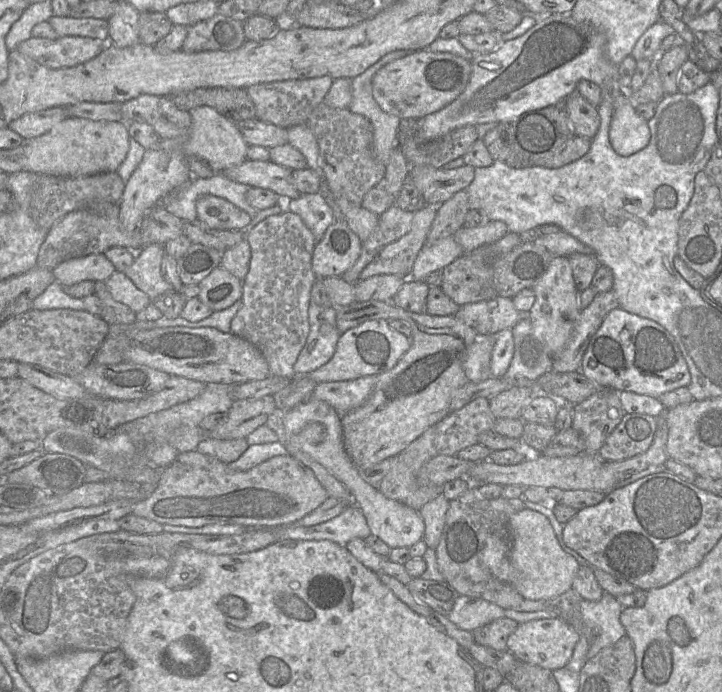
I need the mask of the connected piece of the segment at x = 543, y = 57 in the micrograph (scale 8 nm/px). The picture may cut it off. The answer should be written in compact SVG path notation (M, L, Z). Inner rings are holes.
M554 13L538 21L523 35L501 43L494 50L476 54L471 61L471 74L462 93L441 110L417 120L414 139L419 144L436 140L454 129L489 122L513 122L523 114L542 109L565 100L576 91L580 80L589 80L607 90L613 100L613 116L609 140L614 151L621 156L630 156L645 148L651 137L648 121L636 112L629 98L627 87L620 85L619 68L606 55L606 36L588 23L576 21L569 13Z

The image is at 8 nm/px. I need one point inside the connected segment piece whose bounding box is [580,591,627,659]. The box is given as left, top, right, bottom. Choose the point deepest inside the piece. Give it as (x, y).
(603, 616)

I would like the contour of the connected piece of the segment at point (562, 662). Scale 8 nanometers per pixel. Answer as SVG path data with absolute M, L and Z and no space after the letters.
M560 618L538 619L519 624L508 637L507 648L519 661L554 671L568 664L579 638L579 632Z

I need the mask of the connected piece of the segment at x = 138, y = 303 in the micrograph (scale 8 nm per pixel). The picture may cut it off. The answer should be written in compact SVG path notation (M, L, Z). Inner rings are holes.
M115 271L106 281L105 285L113 299L128 306L135 313L146 308L151 299L138 289L124 272Z

